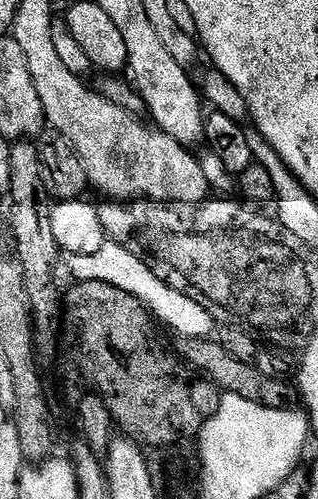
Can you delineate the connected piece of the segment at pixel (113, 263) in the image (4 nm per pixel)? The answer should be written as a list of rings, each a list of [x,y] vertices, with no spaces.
[[[106,244],[102,250],[91,256],[68,255],[67,266],[77,282],[102,282],[111,284],[115,289],[131,292],[140,300],[158,323],[170,326],[181,338],[209,338],[214,333],[215,323],[201,305],[191,300],[174,286],[170,286],[164,277],[161,278],[141,258],[132,254],[132,249],[121,244]]]

